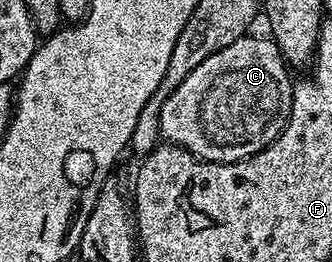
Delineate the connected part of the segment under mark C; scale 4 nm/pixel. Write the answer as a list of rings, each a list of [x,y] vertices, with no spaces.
[[[255,35],[237,38],[225,50],[209,54],[169,94],[161,106],[159,127],[159,135],[166,143],[186,148],[200,160],[234,164],[236,160],[256,156],[285,130],[291,109],[293,76],[275,41],[266,35]]]

